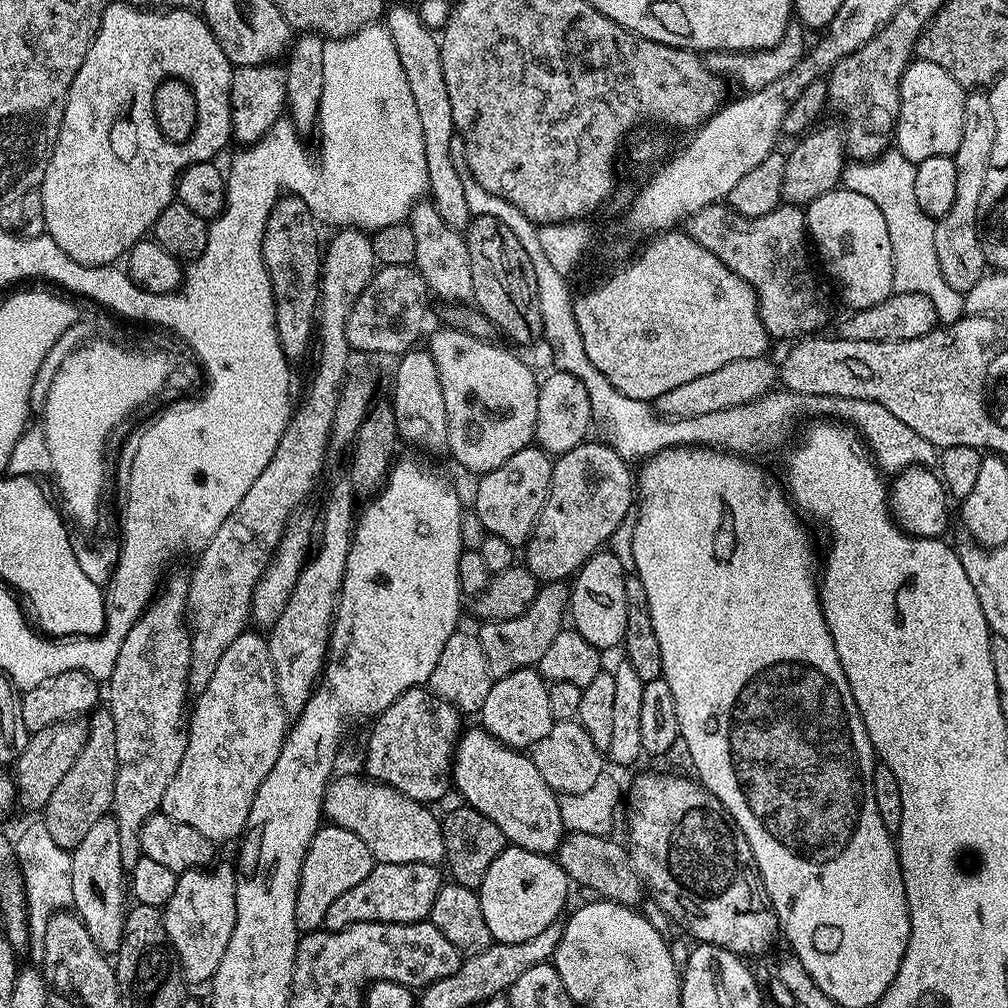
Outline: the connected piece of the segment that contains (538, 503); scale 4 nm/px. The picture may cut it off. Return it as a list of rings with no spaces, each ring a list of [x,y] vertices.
[[[529,446],[518,450],[507,462],[502,462],[498,470],[490,470],[479,477],[476,484],[476,504],[474,511],[482,518],[485,533],[498,538],[506,538],[514,546],[520,546],[532,534],[532,528],[552,485],[553,457],[539,446]]]

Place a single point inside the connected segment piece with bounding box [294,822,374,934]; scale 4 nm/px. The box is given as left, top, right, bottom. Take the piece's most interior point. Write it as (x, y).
(336, 860)

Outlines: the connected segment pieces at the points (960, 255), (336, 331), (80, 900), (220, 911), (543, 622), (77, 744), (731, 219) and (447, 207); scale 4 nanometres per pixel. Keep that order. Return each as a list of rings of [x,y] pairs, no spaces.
[[[972,90],[965,95],[962,106],[962,143],[958,146],[954,157],[958,170],[958,187],[954,190],[954,202],[944,216],[936,220],[934,234],[934,250],[938,250],[938,264],[942,266],[942,276],[954,290],[961,294],[968,292],[978,278],[986,271],[986,261],[980,245],[980,229],[977,225],[978,198],[982,198],[982,186],[986,186],[986,170],[990,166],[990,150],[994,150],[994,110],[990,110],[990,98],[987,91]]]
[[[344,226],[337,232],[340,233],[329,244],[327,241],[322,252],[320,303],[316,309],[314,325],[315,335],[318,338],[320,335],[320,341],[316,340],[314,344],[316,365],[313,366],[312,377],[309,378],[308,385],[304,388],[304,397],[298,400],[295,405],[292,417],[288,420],[286,430],[278,442],[278,450],[274,450],[274,458],[270,458],[270,462],[266,462],[266,470],[262,470],[262,474],[258,474],[258,478],[254,478],[254,486],[250,486],[250,490],[246,490],[242,502],[238,502],[238,506],[234,506],[234,510],[230,510],[226,522],[222,522],[222,526],[218,526],[216,533],[208,539],[208,545],[195,557],[196,565],[192,568],[192,576],[187,577],[188,611],[186,619],[188,637],[190,638],[188,690],[192,694],[199,694],[206,690],[226,646],[230,646],[230,642],[234,642],[234,638],[241,636],[249,627],[254,586],[263,576],[268,563],[272,561],[272,556],[276,553],[276,548],[284,536],[284,529],[297,515],[296,507],[311,494],[312,487],[315,486],[316,479],[320,476],[320,470],[324,466],[324,454],[328,448],[330,449],[332,422],[340,401],[340,389],[346,382],[344,374],[348,370],[348,356],[350,357],[350,349],[346,342],[346,318],[350,318],[350,310],[354,306],[358,294],[362,294],[362,290],[366,290],[366,286],[372,281],[372,276],[378,267],[372,249],[372,238],[367,231]]]
[[[109,814],[98,818],[94,827],[78,842],[76,848],[71,849],[73,866],[73,902],[74,909],[81,922],[90,930],[90,938],[105,954],[115,954],[120,950],[120,943],[124,937],[124,917],[128,915],[130,896],[126,891],[126,869],[121,864],[122,838],[118,838],[118,822],[115,816]]]
[[[231,863],[220,864],[217,868],[191,868],[179,873],[176,877],[174,894],[170,894],[170,902],[162,909],[168,942],[182,969],[182,975],[189,985],[204,984],[211,981],[218,970],[218,962],[222,962],[222,954],[226,954],[226,946],[230,943],[230,934],[234,934],[236,921],[236,870]]]
[[[548,582],[537,587],[534,602],[530,602],[526,614],[518,614],[518,618],[513,620],[489,620],[481,623],[478,639],[482,654],[486,654],[492,677],[499,678],[514,670],[539,665],[542,654],[546,654],[546,649],[550,647],[550,642],[554,642],[556,635],[565,627],[569,604],[569,585],[564,582]]]
[[[80,718],[59,720],[54,726],[46,726],[46,730],[38,730],[29,735],[22,754],[14,761],[16,799],[19,807],[39,813],[46,806],[46,802],[50,802],[54,786],[58,786],[58,782],[62,782],[66,775],[66,770],[74,766],[74,758],[82,754],[82,746],[86,746],[87,737],[88,725]]]
[[[727,203],[711,204],[702,210],[698,210],[693,216],[688,217],[686,221],[686,231],[690,238],[694,238],[694,242],[698,242],[698,246],[706,246],[706,250],[710,250],[710,254],[714,254],[718,258],[722,258],[722,262],[726,262],[726,266],[730,270],[734,270],[734,274],[738,274],[738,278],[742,278],[756,292],[756,301],[760,307],[760,317],[762,318],[762,326],[766,326],[769,337],[776,336],[796,336],[792,338],[804,338],[809,334],[816,334],[821,331],[820,328],[828,320],[828,312],[824,309],[824,304],[820,301],[820,296],[816,293],[816,280],[808,273],[808,252],[810,256],[810,248],[806,243],[806,225],[804,222],[804,208],[785,203],[783,206],[775,208],[770,214],[762,214],[758,218],[750,219],[748,216],[738,214],[734,209],[729,208]]]
[[[393,3],[391,7],[387,9],[386,27],[388,33],[390,34],[390,38],[394,38],[394,50],[398,50],[398,62],[402,62],[402,74],[406,74],[406,82],[410,86],[410,94],[414,98],[414,106],[418,110],[418,118],[422,122],[422,140],[426,142],[426,174],[428,175],[427,191],[430,193],[430,202],[431,204],[433,204],[433,206],[436,207],[436,209],[438,210],[438,214],[442,214],[442,222],[446,222],[452,228],[455,228],[457,230],[464,230],[467,229],[474,215],[474,208],[473,205],[472,208],[470,205],[468,205],[468,196],[470,200],[470,192],[468,194],[467,190],[464,189],[465,177],[462,175],[462,172],[461,172],[462,177],[460,177],[460,172],[458,169],[456,169],[456,160],[454,157],[452,157],[452,140],[454,144],[454,141],[457,139],[457,135],[456,135],[456,127],[454,126],[454,113],[451,112],[450,110],[450,94],[446,90],[446,78],[442,75],[442,54],[440,53],[440,42],[437,33],[433,31],[433,29],[430,29],[426,27],[426,25],[424,25],[424,23],[422,22],[422,18],[420,17],[420,13],[419,11],[417,11],[415,7],[411,8],[411,6],[408,4],[396,4],[396,5],[395,4],[396,3]]]

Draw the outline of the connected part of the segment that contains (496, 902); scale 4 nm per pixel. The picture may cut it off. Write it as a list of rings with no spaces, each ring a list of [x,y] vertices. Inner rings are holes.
[[[505,847],[504,852],[490,862],[490,870],[486,870],[486,878],[482,878],[478,889],[482,918],[486,918],[486,926],[490,926],[493,941],[498,944],[526,942],[526,938],[542,934],[546,926],[561,919],[560,911],[568,900],[568,888],[568,875],[552,856]]]

